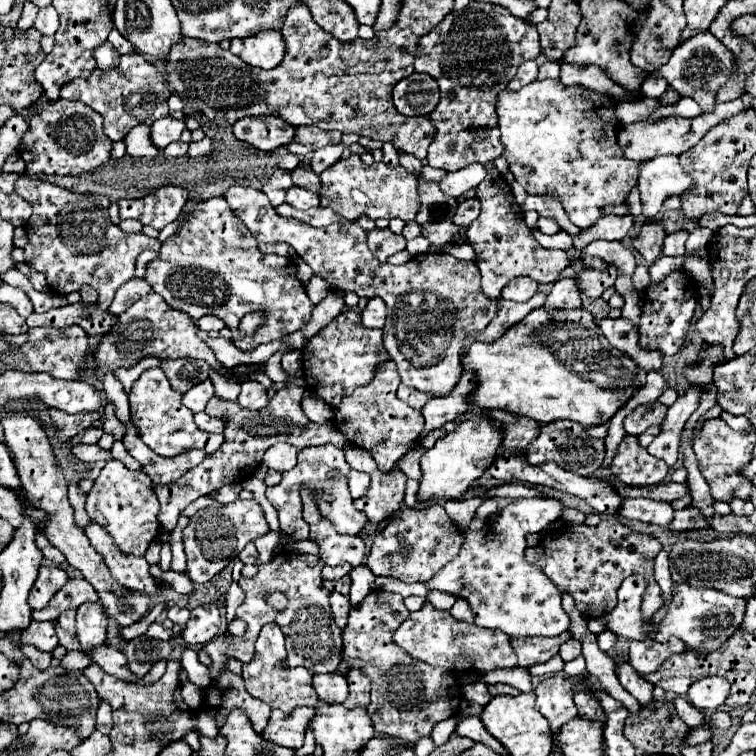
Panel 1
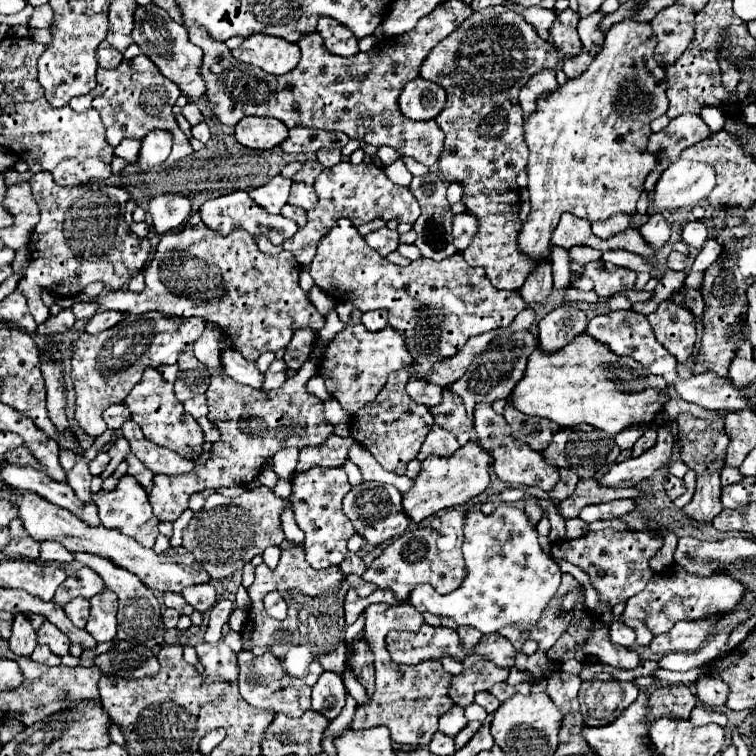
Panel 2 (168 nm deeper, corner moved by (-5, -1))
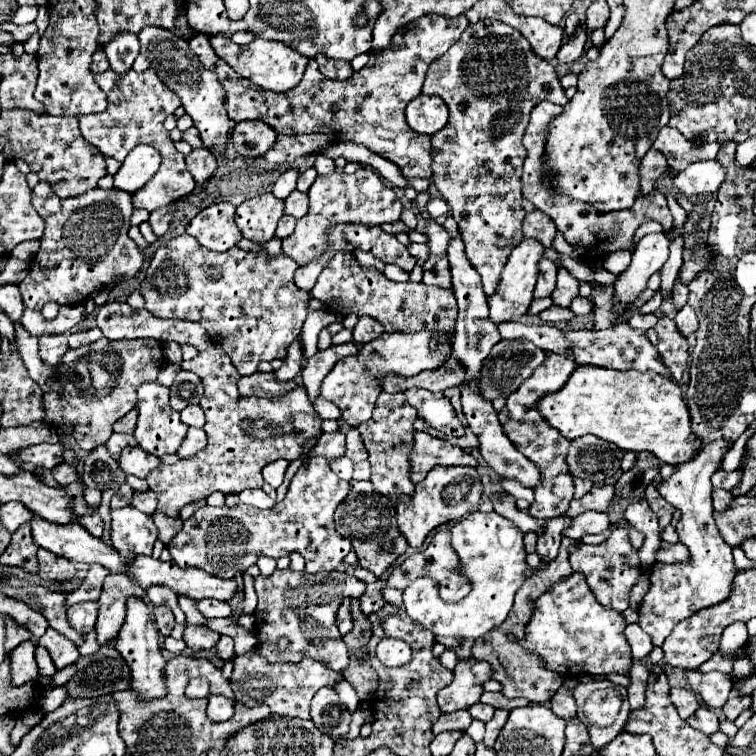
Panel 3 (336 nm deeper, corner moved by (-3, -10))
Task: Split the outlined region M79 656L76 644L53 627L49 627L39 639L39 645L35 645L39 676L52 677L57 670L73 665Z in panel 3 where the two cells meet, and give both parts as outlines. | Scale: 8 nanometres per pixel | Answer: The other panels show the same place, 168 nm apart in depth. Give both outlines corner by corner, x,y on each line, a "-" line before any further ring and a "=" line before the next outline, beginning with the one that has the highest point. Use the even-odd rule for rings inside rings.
49,627
39,639
39,646
48,650
57,670
73,665
81,656
76,644
53,627
=
35,645
35,659
38,666
39,676
50,676
57,672
54,666
52,657
46,648
43,646

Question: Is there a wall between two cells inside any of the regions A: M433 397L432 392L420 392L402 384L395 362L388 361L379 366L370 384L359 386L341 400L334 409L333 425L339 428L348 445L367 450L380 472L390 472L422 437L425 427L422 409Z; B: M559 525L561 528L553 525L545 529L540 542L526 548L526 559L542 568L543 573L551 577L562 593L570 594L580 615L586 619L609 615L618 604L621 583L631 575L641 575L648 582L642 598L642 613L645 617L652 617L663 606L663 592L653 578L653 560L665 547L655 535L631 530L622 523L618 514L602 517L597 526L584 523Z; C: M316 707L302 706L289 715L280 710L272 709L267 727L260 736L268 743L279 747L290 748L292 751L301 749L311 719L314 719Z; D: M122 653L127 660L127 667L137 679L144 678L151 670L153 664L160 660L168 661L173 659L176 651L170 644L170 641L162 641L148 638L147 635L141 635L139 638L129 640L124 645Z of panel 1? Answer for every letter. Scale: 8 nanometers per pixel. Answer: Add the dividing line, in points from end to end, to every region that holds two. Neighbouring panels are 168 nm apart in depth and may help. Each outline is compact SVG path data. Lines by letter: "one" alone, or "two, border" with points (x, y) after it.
A: two, border (400, 382), (395, 393), (403, 401), (421, 411)
B: one
C: one
D: one

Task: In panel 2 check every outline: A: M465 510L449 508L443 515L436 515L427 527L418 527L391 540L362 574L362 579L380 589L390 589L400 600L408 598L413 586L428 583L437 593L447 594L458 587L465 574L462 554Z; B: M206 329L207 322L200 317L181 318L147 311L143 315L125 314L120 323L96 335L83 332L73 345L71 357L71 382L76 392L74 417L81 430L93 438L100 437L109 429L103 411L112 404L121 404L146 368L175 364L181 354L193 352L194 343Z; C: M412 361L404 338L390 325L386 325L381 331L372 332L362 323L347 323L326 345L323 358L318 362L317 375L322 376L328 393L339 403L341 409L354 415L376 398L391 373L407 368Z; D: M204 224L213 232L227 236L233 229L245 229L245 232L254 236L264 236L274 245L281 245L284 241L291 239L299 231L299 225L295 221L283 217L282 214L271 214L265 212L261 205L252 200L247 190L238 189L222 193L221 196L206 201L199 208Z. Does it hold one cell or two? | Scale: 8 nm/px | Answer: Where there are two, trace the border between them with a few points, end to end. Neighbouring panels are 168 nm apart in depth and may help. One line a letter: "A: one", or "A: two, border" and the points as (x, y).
A: one
B: one
C: one
D: one

